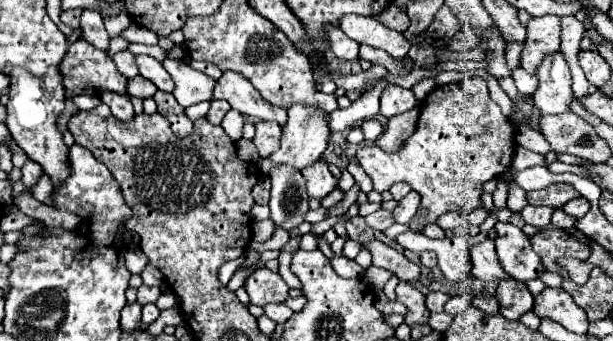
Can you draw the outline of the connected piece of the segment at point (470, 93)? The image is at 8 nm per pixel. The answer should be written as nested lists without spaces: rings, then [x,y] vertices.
[[[469,77],[459,83],[449,83],[445,85],[445,89],[437,87],[423,99],[417,129],[413,131],[411,139],[407,139],[407,143],[403,145],[403,151],[383,153],[383,149],[377,145],[361,147],[357,151],[357,161],[371,177],[375,191],[387,191],[395,183],[409,183],[421,195],[421,201],[423,201],[421,209],[425,209],[425,217],[415,217],[409,223],[413,231],[421,231],[423,225],[433,223],[439,215],[447,211],[469,213],[481,207],[479,187],[481,183],[503,175],[511,167],[511,161],[515,155],[515,135],[517,135],[517,127],[511,125],[511,121],[491,101],[487,83],[481,77]]]

